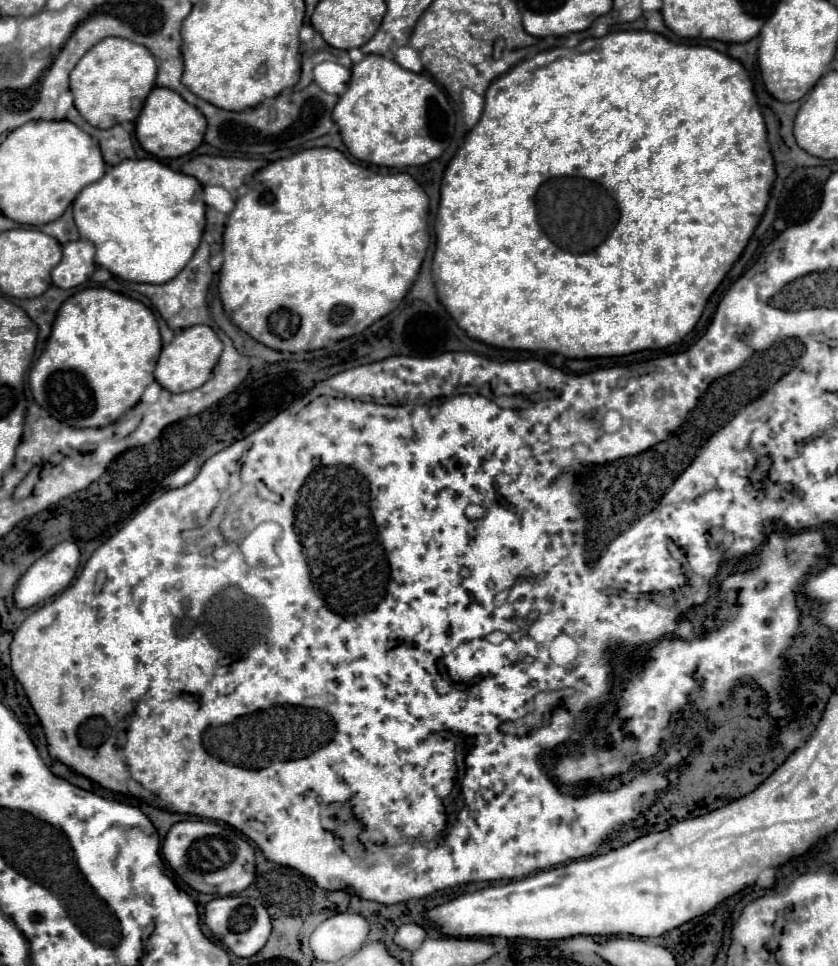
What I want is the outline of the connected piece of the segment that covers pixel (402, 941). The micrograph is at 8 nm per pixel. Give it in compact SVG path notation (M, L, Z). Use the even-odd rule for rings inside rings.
M408 923L408 925L400 925L398 931L396 931L396 937L394 941L404 947L404 949L418 949L418 945L422 945L422 941L426 939L426 931L422 925L416 925L416 923Z

